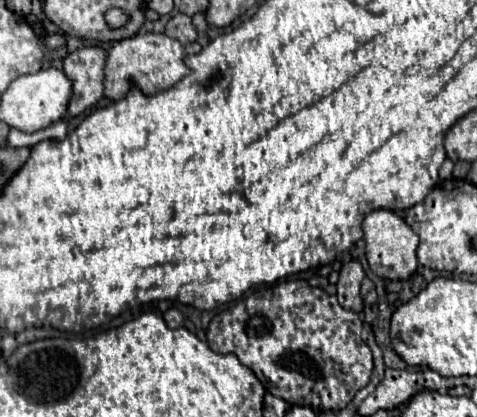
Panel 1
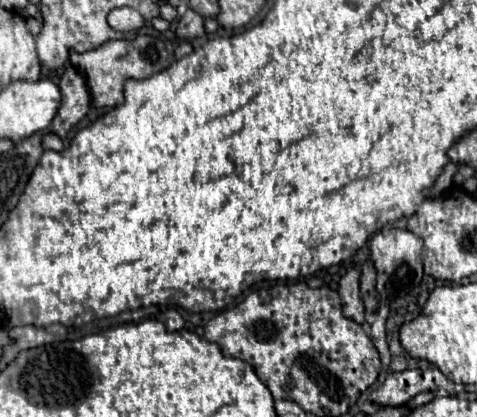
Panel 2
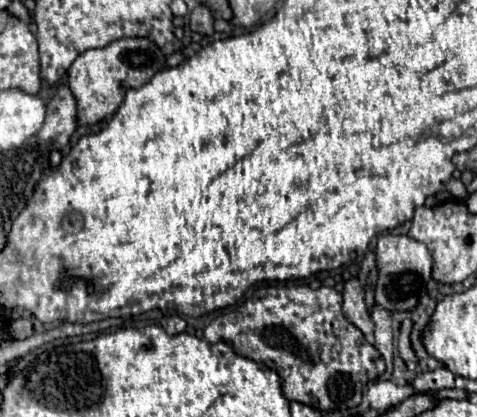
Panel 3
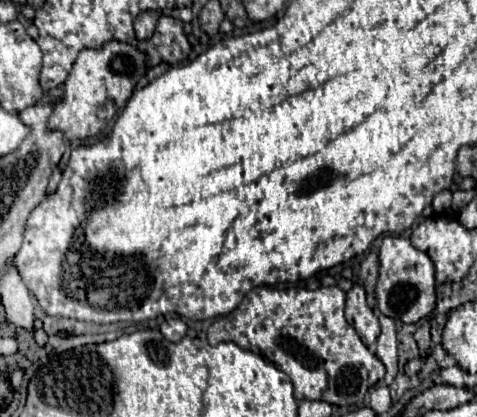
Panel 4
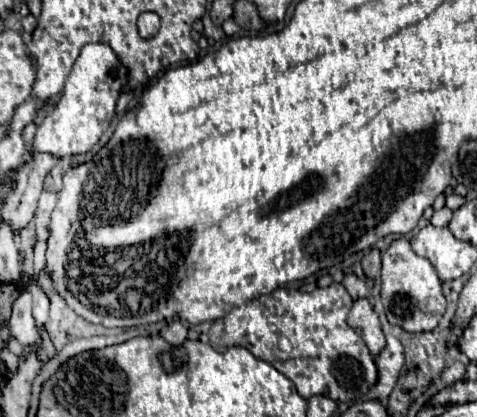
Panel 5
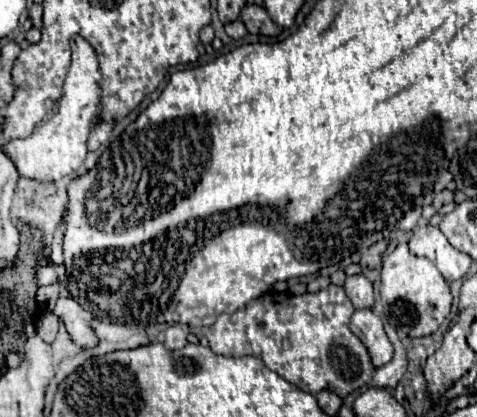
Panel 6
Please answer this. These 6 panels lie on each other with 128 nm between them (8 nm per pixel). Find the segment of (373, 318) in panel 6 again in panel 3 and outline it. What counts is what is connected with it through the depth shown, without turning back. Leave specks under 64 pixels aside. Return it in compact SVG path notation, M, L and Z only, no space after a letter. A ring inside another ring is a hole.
M350 278L346 284L344 284L344 316L348 322L352 322L356 328L360 328L366 336L372 334L374 330L374 322L366 310L366 304L364 304L364 292L362 292L362 286L356 278Z

